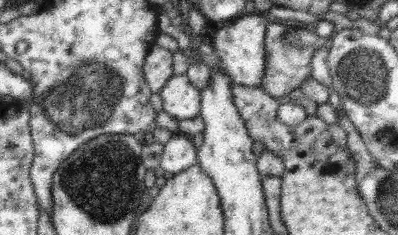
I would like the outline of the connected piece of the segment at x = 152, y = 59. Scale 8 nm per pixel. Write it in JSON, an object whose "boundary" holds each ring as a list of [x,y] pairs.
{"boundary":[[[152,46],[144,61],[144,77],[152,94],[158,94],[166,81],[174,75],[172,70],[172,51],[161,46]]]}

